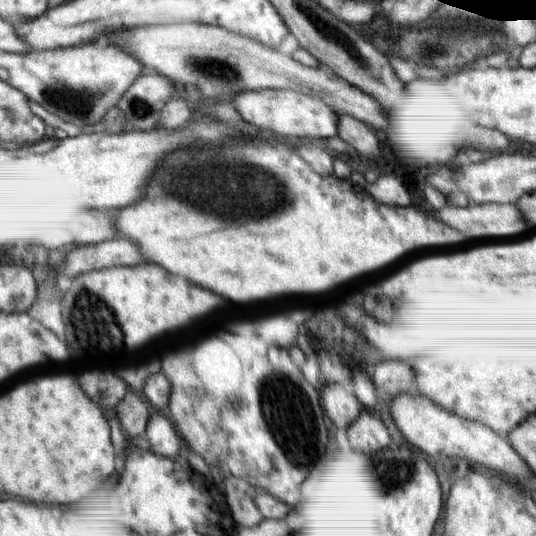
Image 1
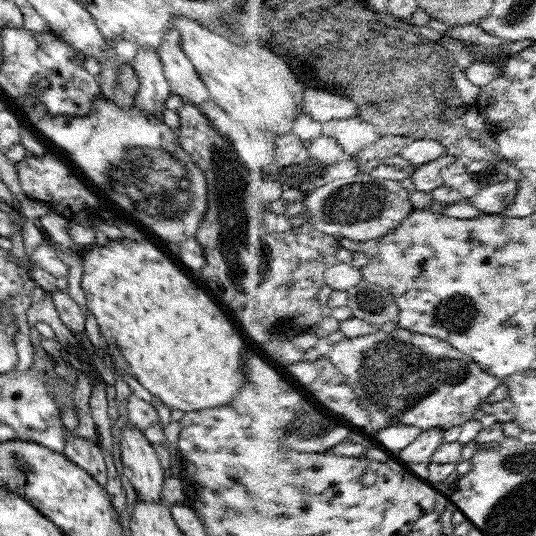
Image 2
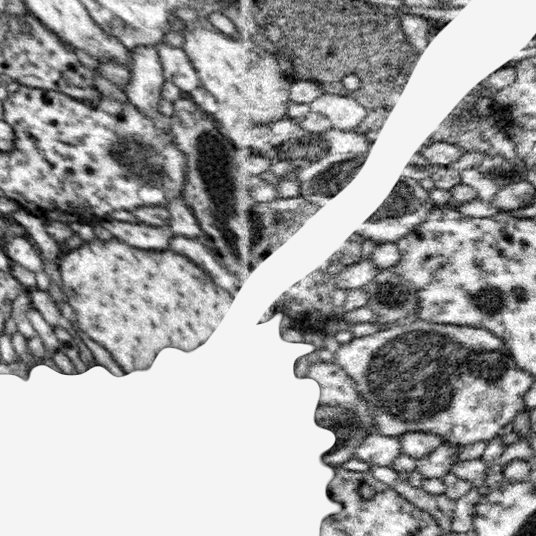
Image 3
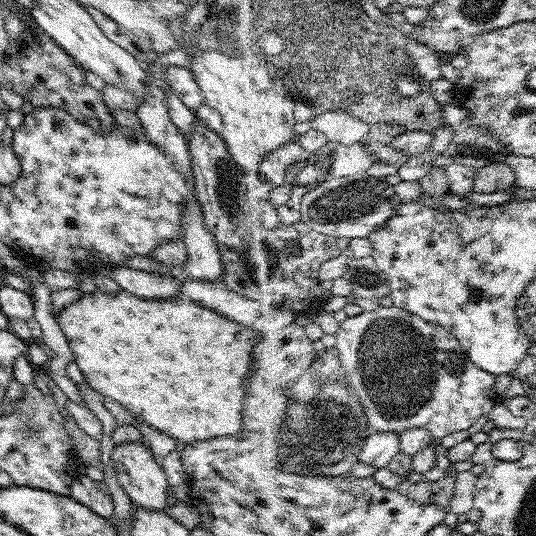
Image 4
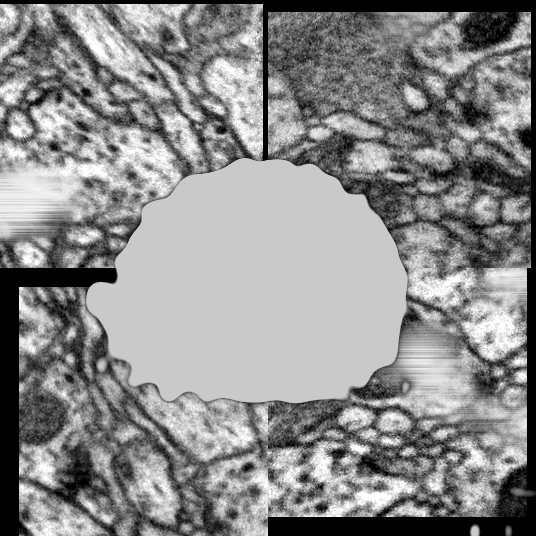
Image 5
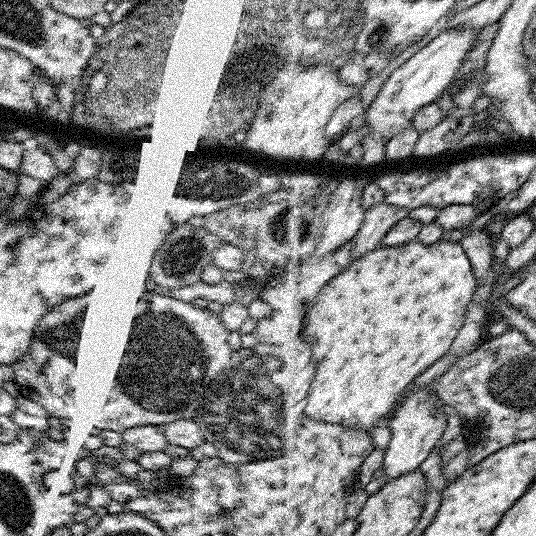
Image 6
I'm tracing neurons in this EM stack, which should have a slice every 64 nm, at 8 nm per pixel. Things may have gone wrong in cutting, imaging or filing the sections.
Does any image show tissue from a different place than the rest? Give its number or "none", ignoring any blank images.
1

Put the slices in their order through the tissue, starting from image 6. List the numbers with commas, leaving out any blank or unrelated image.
6, 5, 4, 3, 2

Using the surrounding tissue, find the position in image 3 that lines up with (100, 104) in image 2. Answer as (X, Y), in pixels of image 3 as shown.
(90, 86)

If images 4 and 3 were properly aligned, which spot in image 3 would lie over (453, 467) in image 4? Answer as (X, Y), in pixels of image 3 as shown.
(458, 484)

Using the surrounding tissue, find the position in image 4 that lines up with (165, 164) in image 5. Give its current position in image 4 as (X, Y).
(155, 191)

